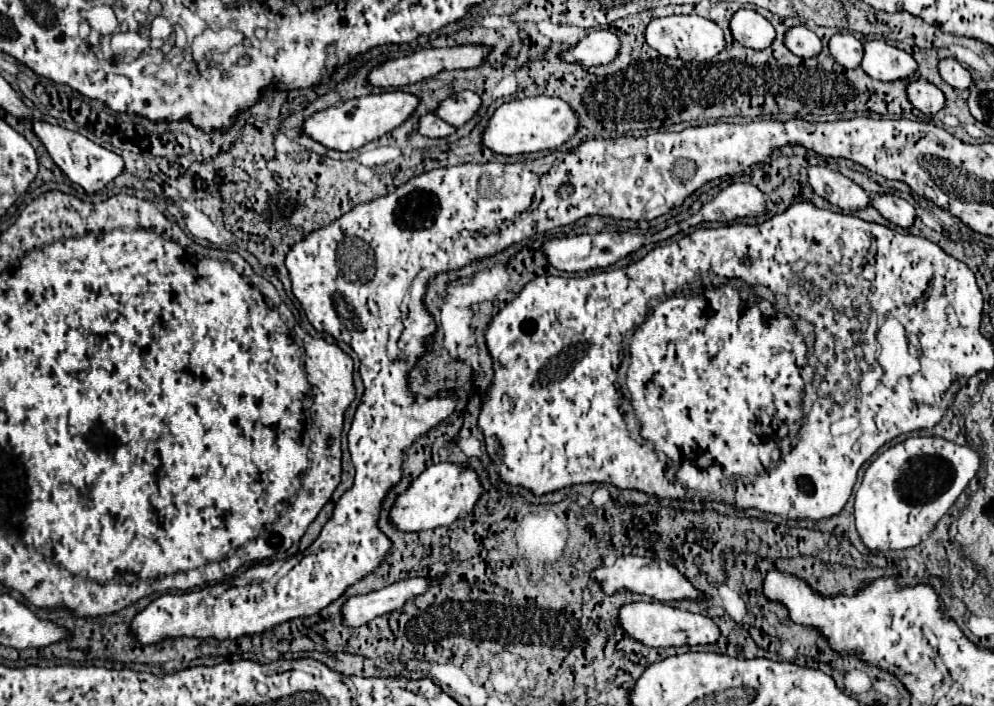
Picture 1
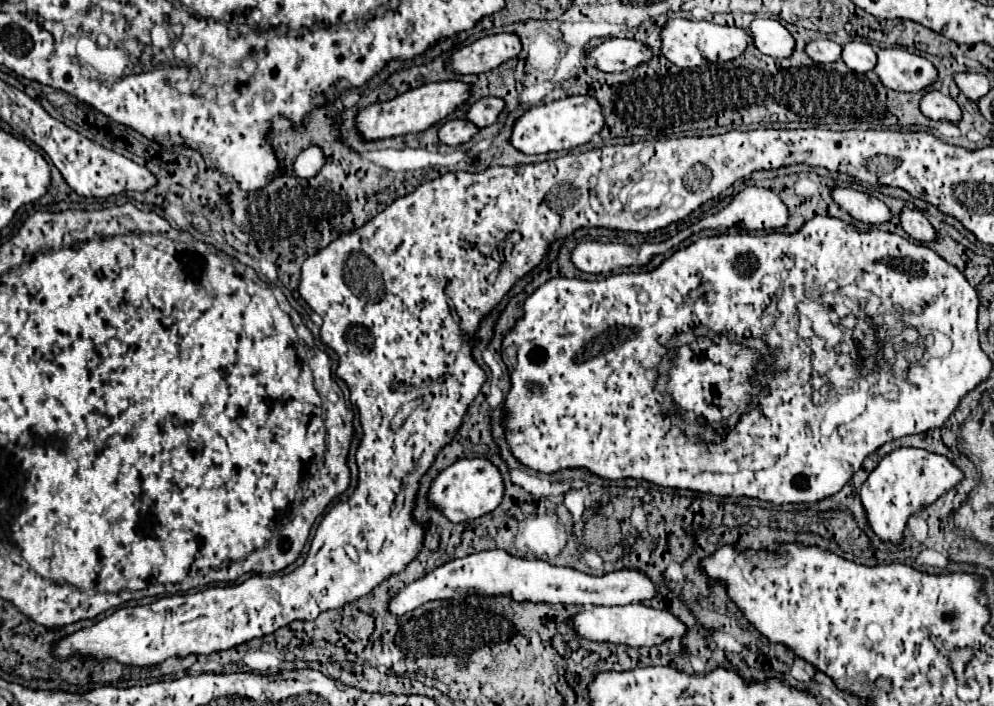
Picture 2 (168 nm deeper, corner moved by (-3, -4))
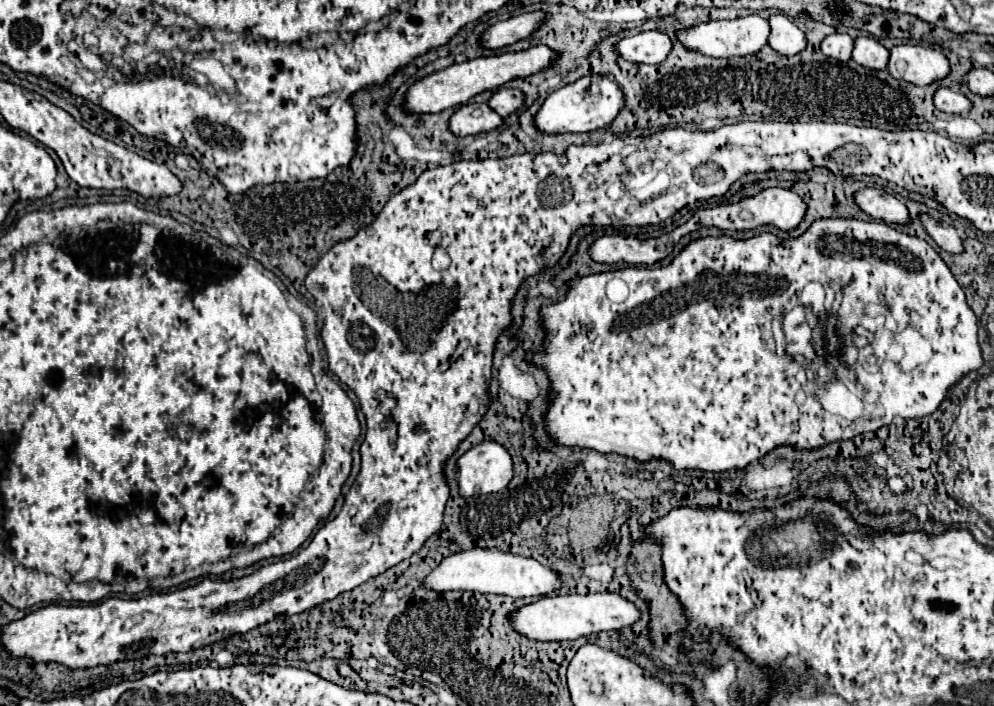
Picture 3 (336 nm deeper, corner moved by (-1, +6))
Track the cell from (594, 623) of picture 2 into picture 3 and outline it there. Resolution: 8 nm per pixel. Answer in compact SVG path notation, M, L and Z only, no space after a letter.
M566 594L566 596L544 596L532 604L516 608L508 614L510 626L532 640L546 642L546 640L576 640L580 636L590 636L602 630L620 630L624 626L632 626L640 618L638 608L618 596L618 594Z

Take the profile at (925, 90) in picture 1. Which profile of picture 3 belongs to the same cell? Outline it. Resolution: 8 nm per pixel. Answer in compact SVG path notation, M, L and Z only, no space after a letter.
M940 88L934 96L934 104L938 110L950 114L968 114L972 108L972 102L962 92L954 92L950 88Z

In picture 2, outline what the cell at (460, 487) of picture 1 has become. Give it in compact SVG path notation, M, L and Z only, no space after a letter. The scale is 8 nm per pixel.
M462 458L442 470L430 484L428 502L452 524L460 524L472 518L480 518L492 512L502 502L504 484L496 466L484 458Z

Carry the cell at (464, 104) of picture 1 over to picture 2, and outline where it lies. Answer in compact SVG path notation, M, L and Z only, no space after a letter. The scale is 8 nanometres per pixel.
M490 96L480 98L468 108L468 112L462 116L462 120L468 120L474 126L484 128L484 126L490 126L490 124L496 122L502 108L504 108L504 102L500 98L490 98Z

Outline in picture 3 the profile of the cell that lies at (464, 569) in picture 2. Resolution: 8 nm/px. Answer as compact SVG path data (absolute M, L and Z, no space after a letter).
M472 548L442 560L440 566L430 576L424 578L424 584L436 592L472 590L482 594L504 594L520 598L520 596L546 596L552 590L560 588L560 578L554 570L542 566L534 558L506 554L496 548Z

